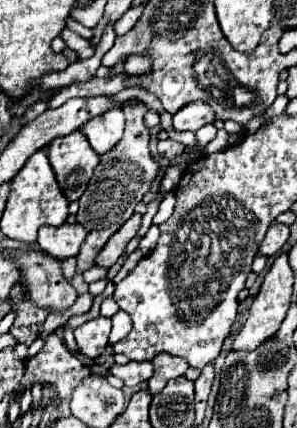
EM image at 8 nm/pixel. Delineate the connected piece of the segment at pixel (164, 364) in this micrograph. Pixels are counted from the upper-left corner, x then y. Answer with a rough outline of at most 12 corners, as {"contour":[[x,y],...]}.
{"contour":[[159,353],[153,359],[153,377],[147,381],[151,395],[169,379],[185,375],[183,357]]}

